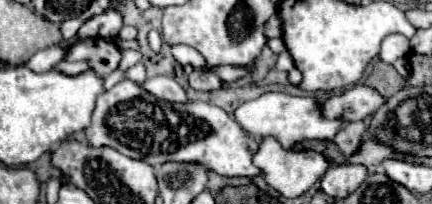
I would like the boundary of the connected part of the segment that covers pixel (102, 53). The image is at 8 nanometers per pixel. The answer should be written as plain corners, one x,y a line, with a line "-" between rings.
86,40
76,44
66,60
86,60
90,64
90,70
94,70
98,76
106,76
118,68
122,54
114,42

